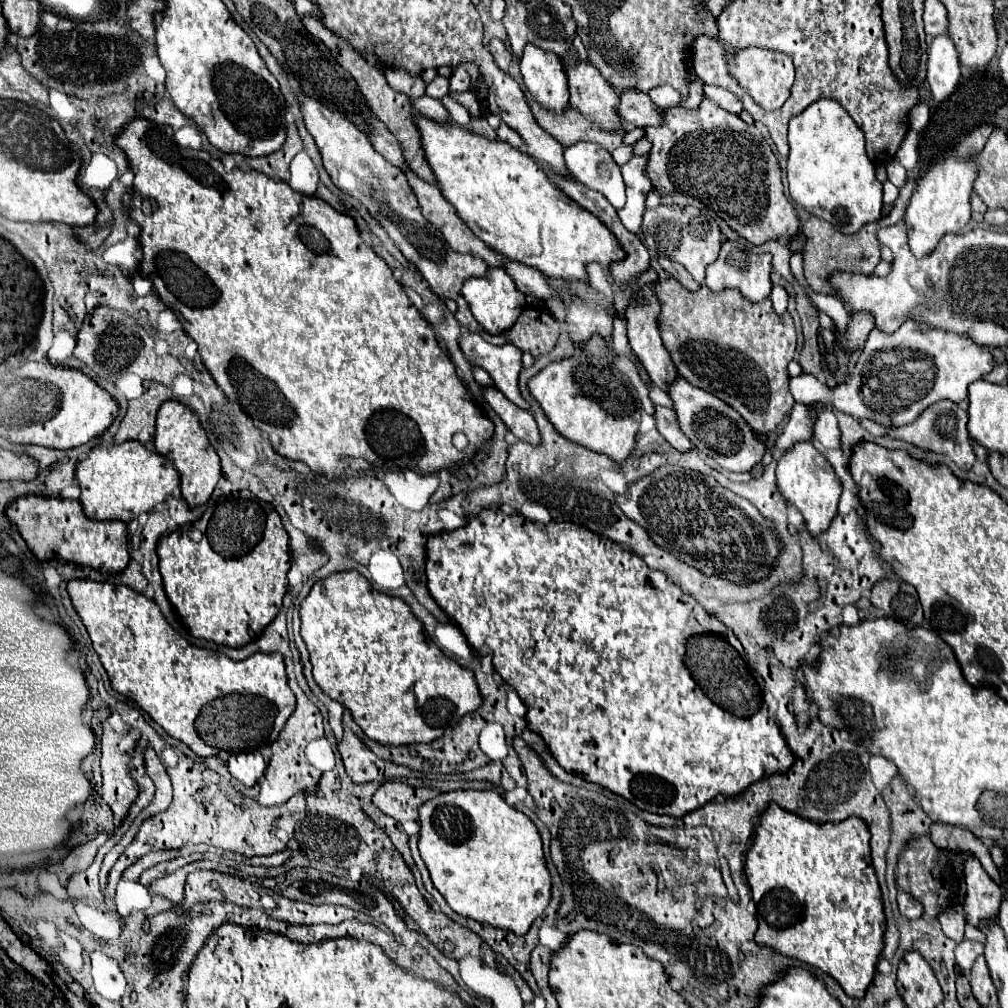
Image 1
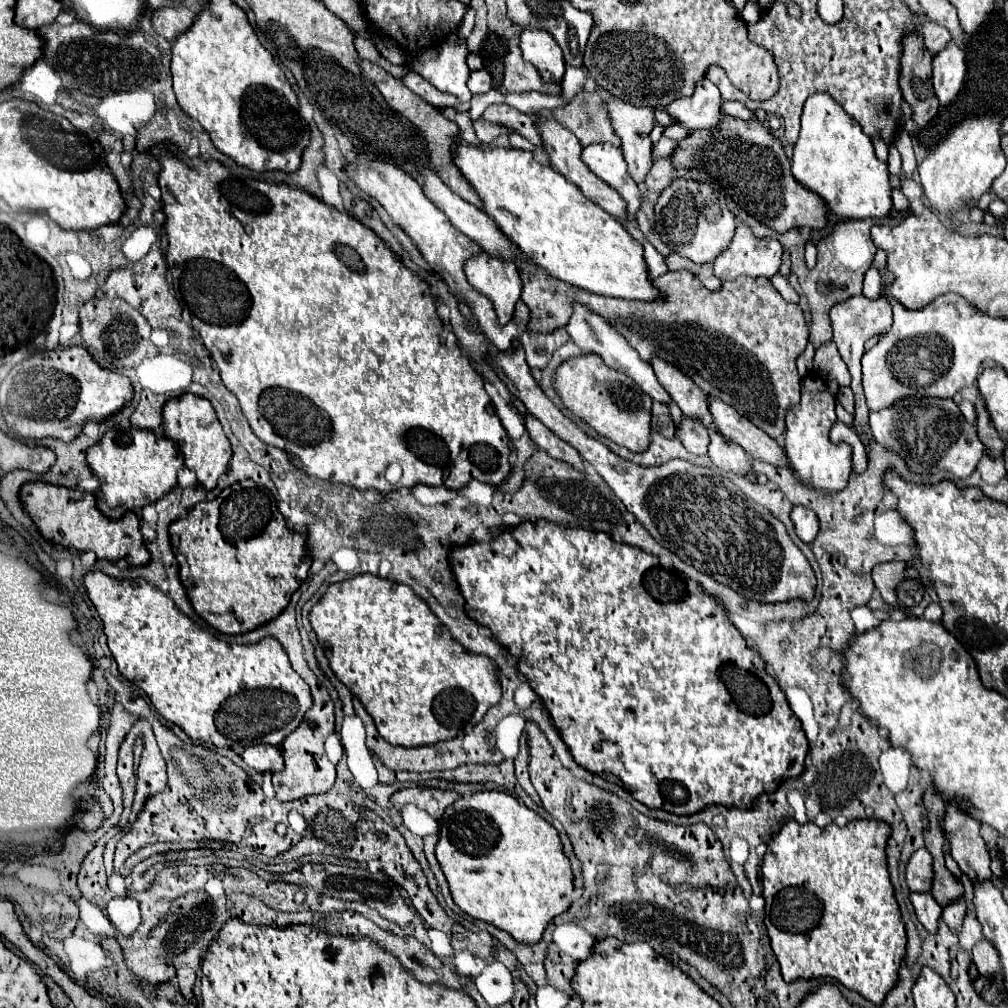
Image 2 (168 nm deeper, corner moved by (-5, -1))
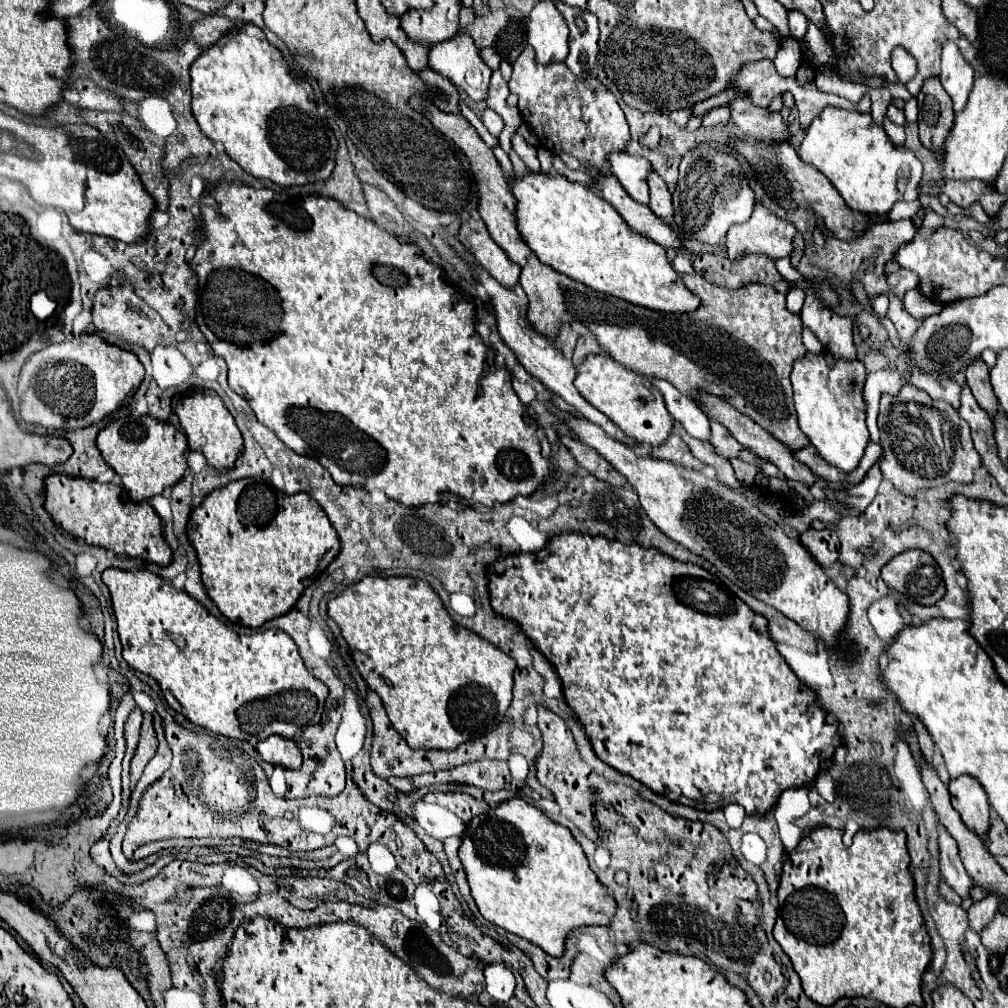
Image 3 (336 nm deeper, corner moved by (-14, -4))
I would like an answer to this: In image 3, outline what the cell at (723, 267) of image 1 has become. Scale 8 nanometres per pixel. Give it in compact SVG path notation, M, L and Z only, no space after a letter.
M756 203L752 217L746 223L732 225L726 235L728 257L740 259L748 253L764 253L770 259L780 259L792 253L794 223L778 219L766 205Z

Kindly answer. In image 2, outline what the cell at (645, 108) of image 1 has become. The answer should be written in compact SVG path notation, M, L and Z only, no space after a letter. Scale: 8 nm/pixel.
M703 78L697 84L693 96L673 100L663 110L679 126L697 130L697 128L713 128L719 122L719 118L723 116L719 106L721 106L721 96L719 96L717 86L711 80Z

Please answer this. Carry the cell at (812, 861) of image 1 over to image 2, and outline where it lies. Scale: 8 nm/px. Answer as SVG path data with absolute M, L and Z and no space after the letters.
M791 818L785 824L781 824L781 830L769 840L767 852L765 852L763 864L761 864L761 884L763 884L763 898L765 898L765 926L767 926L771 948L775 952L777 960L779 960L781 974L783 974L785 982L793 982L797 978L831 976L831 978L839 980L847 990L853 990L853 992L861 994L863 998L867 998L869 1002L873 1002L877 1006L883 1002L887 992L895 986L897 970L899 970L899 964L905 956L907 938L905 938L905 926L901 922L899 906L897 906L897 900L893 896L893 886L891 886L891 880L889 880L889 872L887 872L887 858L885 858L887 838L889 838L889 826L881 820L849 820L845 826L827 824L827 828L821 830L815 822L797 824Z

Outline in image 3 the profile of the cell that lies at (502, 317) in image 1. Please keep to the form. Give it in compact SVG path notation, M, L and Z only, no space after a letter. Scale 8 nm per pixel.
M468 219L458 231L460 243L464 243L474 255L476 263L484 267L504 287L514 287L520 277L520 267L508 259L508 255L492 241L486 223L482 219Z

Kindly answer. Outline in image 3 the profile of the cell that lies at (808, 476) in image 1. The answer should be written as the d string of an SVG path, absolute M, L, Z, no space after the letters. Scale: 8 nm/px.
M828 351L818 355L806 353L792 369L794 403L798 411L798 425L818 453L842 471L858 467L860 457L868 445L868 427L864 411L864 379L866 371L858 359L842 359Z

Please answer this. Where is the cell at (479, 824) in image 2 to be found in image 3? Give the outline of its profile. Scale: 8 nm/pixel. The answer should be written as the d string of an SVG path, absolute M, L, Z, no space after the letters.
M520 797L508 799L496 809L474 817L468 823L468 831L464 833L458 853L482 917L518 937L528 939L552 957L564 955L564 943L570 931L586 925L610 925L616 913L616 901L590 869L588 859L570 829L554 823L538 807Z

